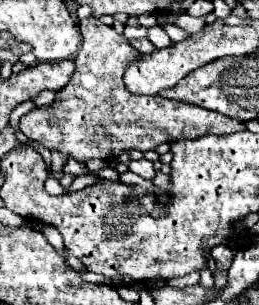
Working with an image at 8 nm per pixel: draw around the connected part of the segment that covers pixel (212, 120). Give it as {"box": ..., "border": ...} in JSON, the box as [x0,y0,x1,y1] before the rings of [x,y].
{"box":[20,16,242,164],"border":[[[90,16],[80,20],[82,44],[74,58],[74,76],[66,88],[58,90],[56,100],[48,106],[34,108],[20,118],[20,132],[48,150],[58,150],[64,156],[72,156],[86,164],[92,158],[118,158],[130,150],[148,152],[162,142],[176,142],[184,138],[200,138],[204,134],[232,134],[242,132],[240,120],[228,118],[220,112],[204,110],[184,102],[174,102],[158,96],[138,96],[126,90],[124,72],[126,64],[136,60],[136,48],[118,34],[112,26],[102,24]]]}

